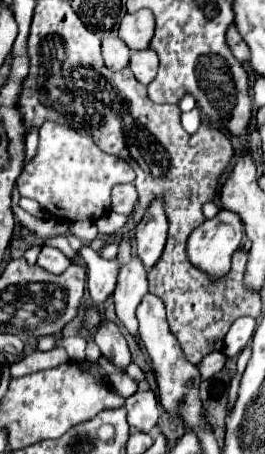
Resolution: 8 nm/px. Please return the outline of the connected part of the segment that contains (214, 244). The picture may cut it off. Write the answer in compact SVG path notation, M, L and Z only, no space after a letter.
M220 210L214 218L200 224L188 238L188 258L196 268L202 268L212 278L224 276L230 270L230 256L242 240L244 224L236 212Z

